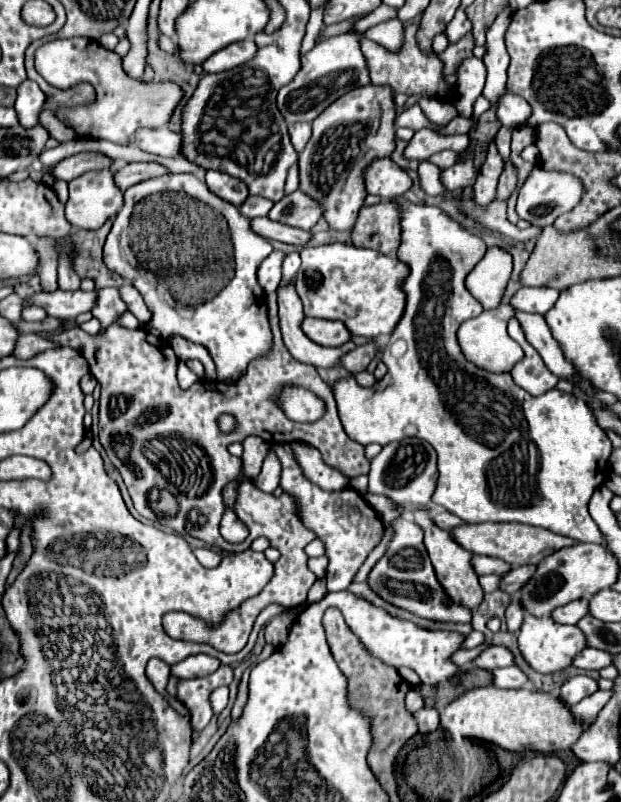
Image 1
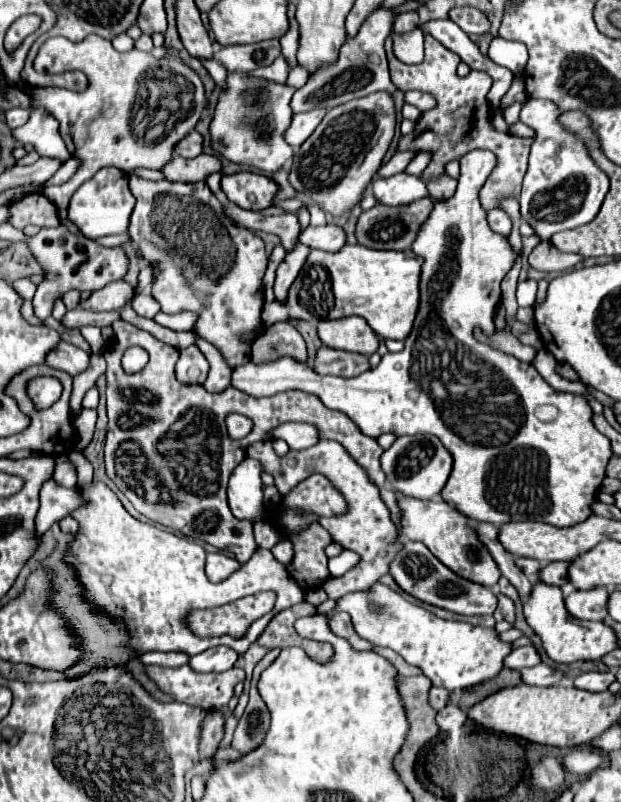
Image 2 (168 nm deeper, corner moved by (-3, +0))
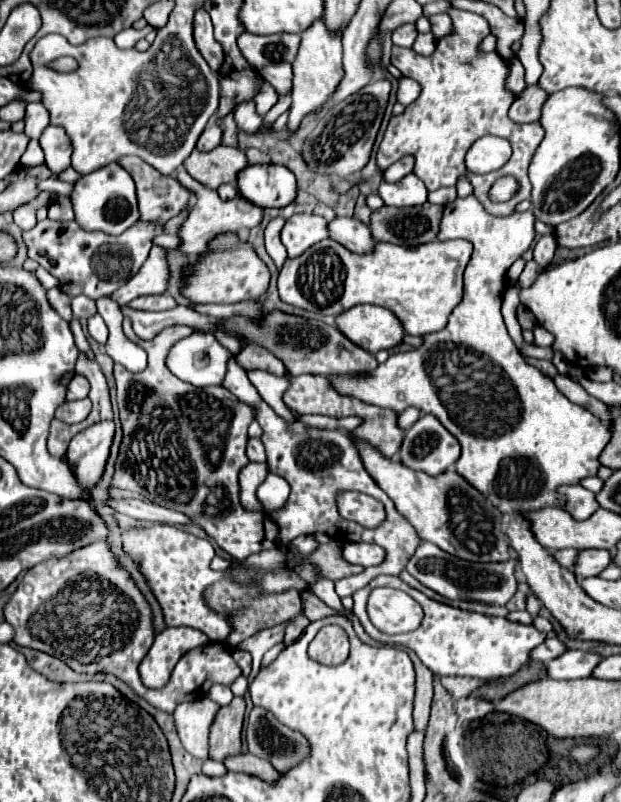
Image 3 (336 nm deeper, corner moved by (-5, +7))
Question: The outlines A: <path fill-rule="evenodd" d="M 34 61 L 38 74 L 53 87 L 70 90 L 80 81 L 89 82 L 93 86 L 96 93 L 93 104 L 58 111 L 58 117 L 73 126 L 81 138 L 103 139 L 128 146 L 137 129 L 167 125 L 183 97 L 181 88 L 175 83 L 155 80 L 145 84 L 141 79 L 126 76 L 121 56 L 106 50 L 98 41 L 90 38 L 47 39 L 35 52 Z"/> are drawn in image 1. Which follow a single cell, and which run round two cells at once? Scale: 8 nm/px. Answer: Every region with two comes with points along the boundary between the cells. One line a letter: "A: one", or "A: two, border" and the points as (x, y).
A: one

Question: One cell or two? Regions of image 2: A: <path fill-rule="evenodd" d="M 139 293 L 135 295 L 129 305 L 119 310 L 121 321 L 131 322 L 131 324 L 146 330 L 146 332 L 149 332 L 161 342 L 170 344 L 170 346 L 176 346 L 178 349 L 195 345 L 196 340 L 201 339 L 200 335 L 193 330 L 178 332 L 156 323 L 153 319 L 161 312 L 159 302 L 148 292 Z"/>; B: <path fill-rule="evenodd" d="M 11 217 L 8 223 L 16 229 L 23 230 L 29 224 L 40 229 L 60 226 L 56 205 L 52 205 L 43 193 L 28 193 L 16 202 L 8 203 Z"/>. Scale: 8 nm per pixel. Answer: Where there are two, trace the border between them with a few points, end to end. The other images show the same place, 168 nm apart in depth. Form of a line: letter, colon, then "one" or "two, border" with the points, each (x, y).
A: two, border (130, 305), (137, 315), (152, 319)
B: one

